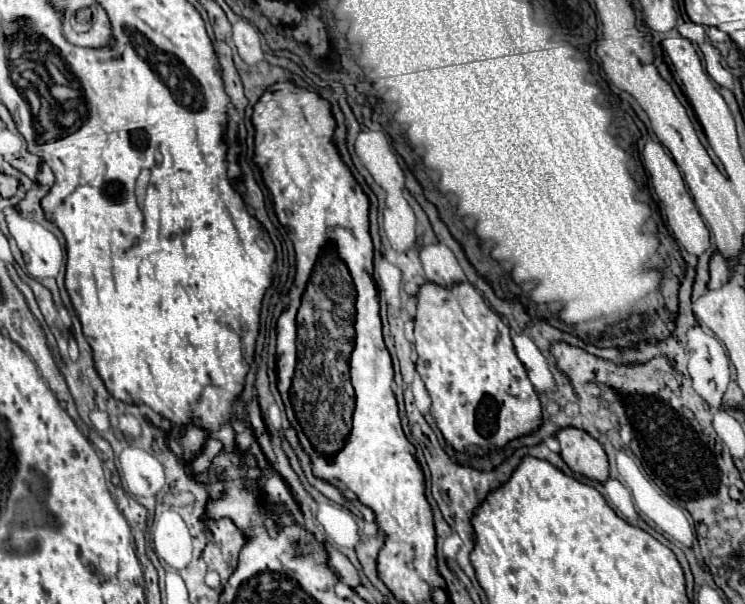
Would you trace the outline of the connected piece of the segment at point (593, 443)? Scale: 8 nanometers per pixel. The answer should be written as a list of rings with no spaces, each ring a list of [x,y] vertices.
[[[563,428],[557,432],[561,444],[561,458],[573,470],[585,478],[605,482],[609,478],[609,464],[603,446],[579,428]]]

